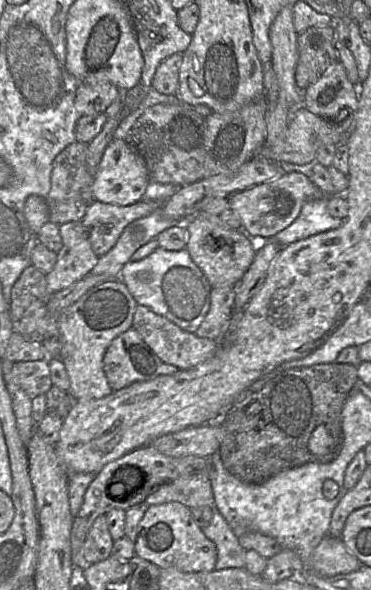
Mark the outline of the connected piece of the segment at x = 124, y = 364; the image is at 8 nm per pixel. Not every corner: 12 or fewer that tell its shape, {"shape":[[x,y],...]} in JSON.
{"shape":[[133,327],[112,340],[103,369],[113,391],[178,370]]}

